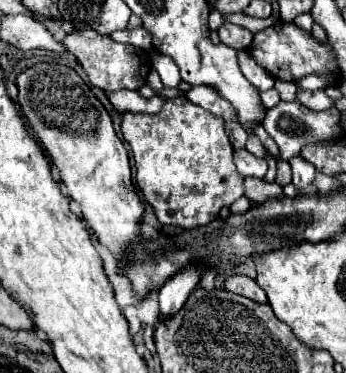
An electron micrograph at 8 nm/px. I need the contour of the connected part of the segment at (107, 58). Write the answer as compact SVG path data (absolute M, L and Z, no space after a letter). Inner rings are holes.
M82 29L82 31L68 33L62 43L66 45L66 49L70 53L76 55L78 63L82 65L82 69L86 71L86 75L90 77L90 83L94 87L100 87L102 91L110 93L110 91L120 91L120 89L138 91L142 85L146 85L146 77L150 73L148 53L134 45L116 43L108 35L94 33L94 29Z

